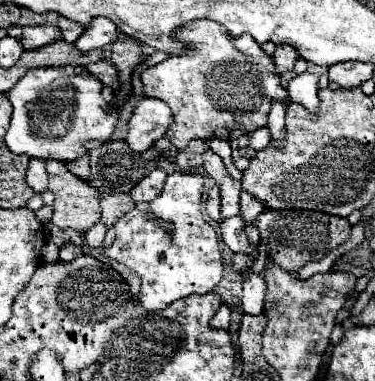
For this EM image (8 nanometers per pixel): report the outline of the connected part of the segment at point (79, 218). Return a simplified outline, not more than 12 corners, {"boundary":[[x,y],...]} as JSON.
{"boundary":[[49,159],[51,223],[89,231],[101,219],[99,191]]}

